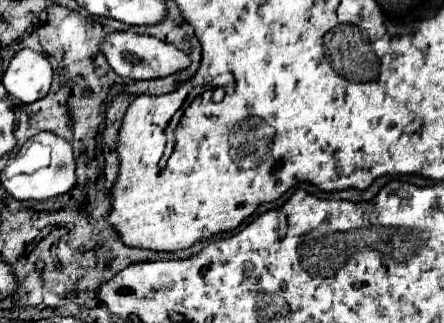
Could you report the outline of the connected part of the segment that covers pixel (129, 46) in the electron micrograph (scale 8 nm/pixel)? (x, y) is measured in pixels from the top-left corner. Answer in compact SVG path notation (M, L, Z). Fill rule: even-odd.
M114 32L102 42L102 52L112 66L112 70L120 76L132 78L132 80L152 80L152 78L164 78L176 72L182 72L190 66L190 56L182 50L178 50L170 42L162 42L154 36L134 34L134 32Z

